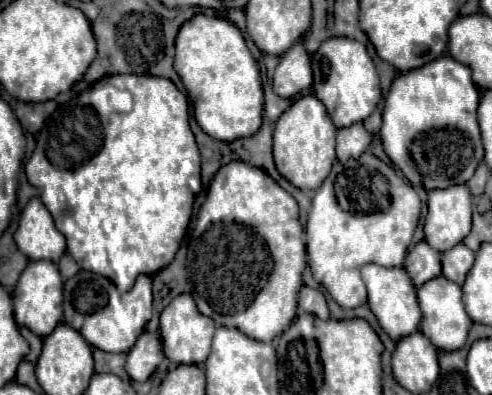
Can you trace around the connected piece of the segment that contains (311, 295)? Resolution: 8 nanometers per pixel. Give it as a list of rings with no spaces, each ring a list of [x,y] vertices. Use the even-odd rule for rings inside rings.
[[[303,286],[299,290],[299,306],[297,306],[297,310],[299,312],[315,314],[321,320],[327,320],[329,318],[329,308],[327,308],[325,296],[319,290],[309,288],[309,286]]]

